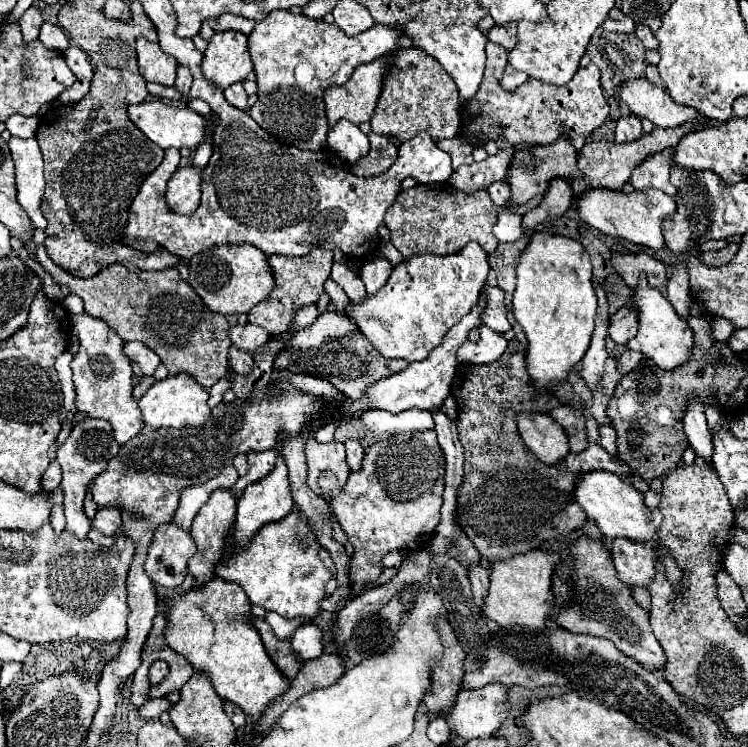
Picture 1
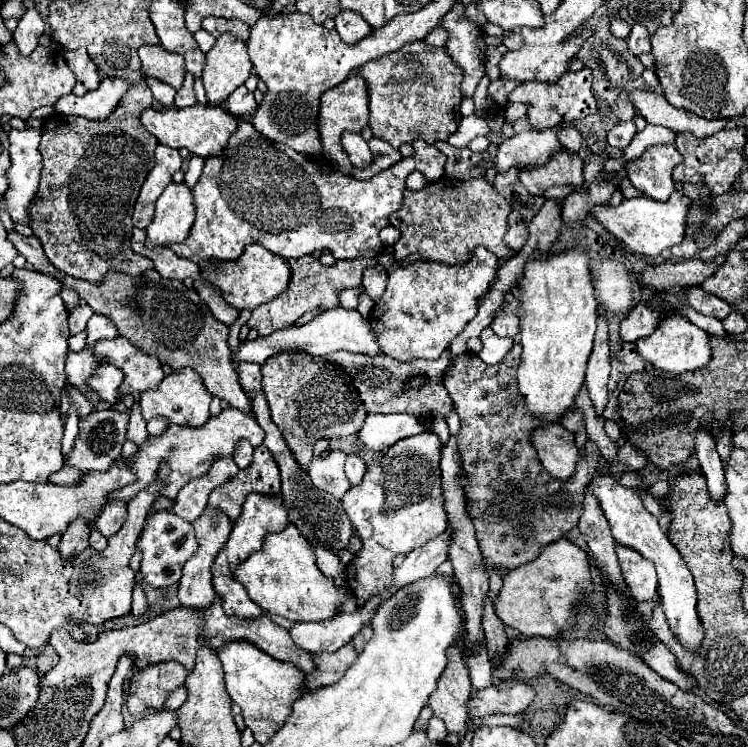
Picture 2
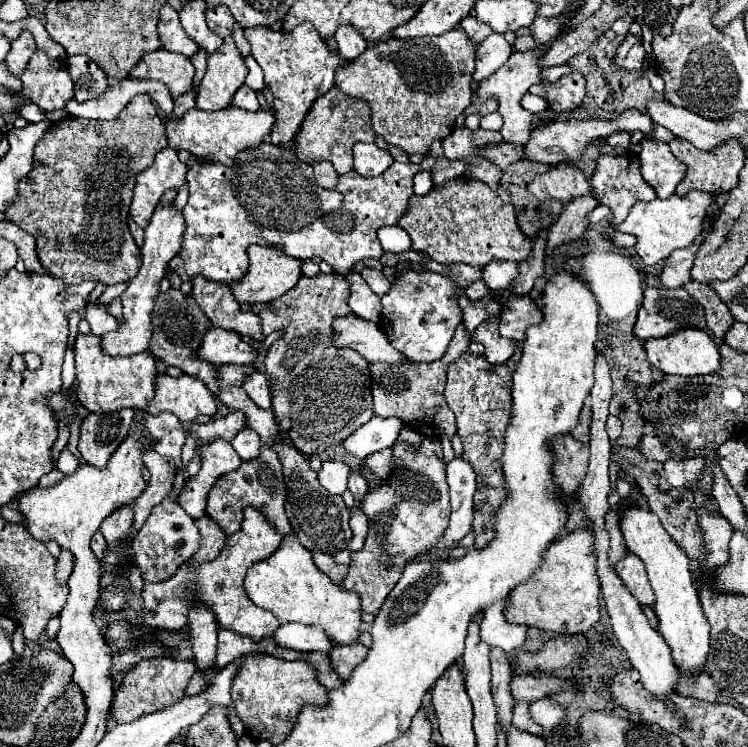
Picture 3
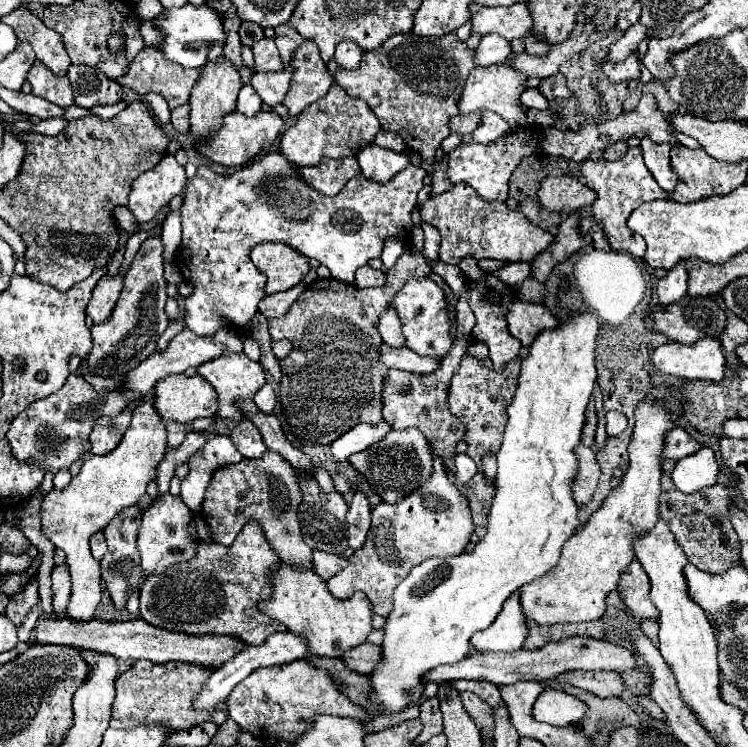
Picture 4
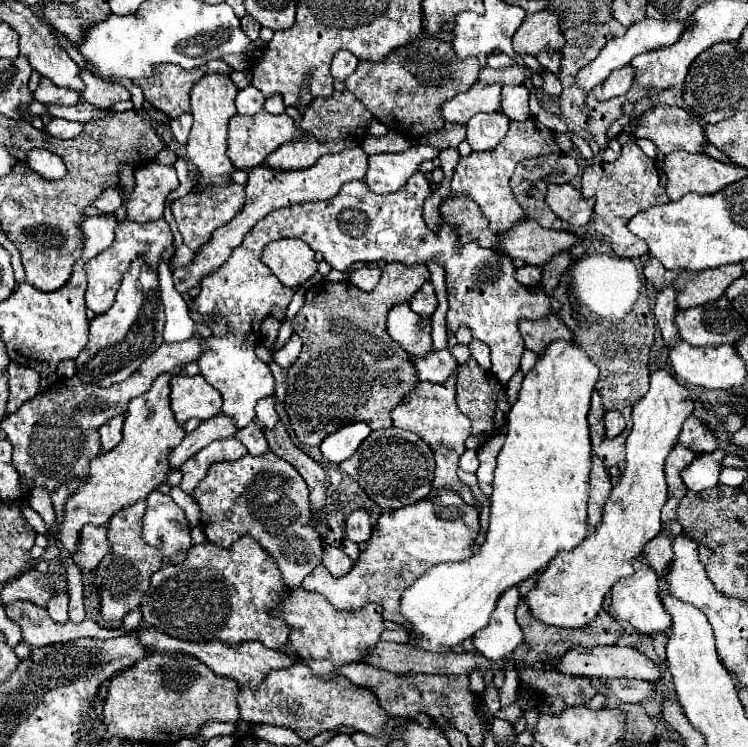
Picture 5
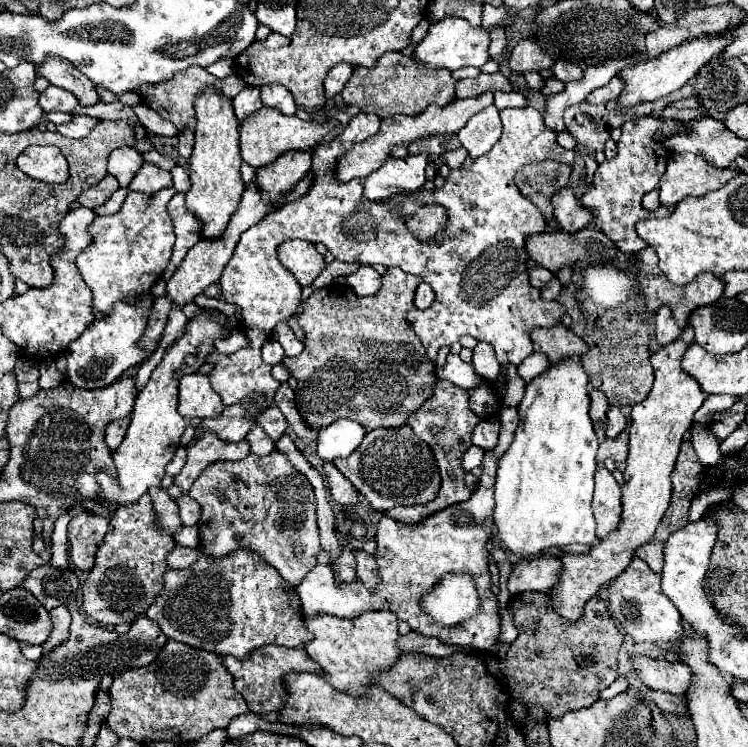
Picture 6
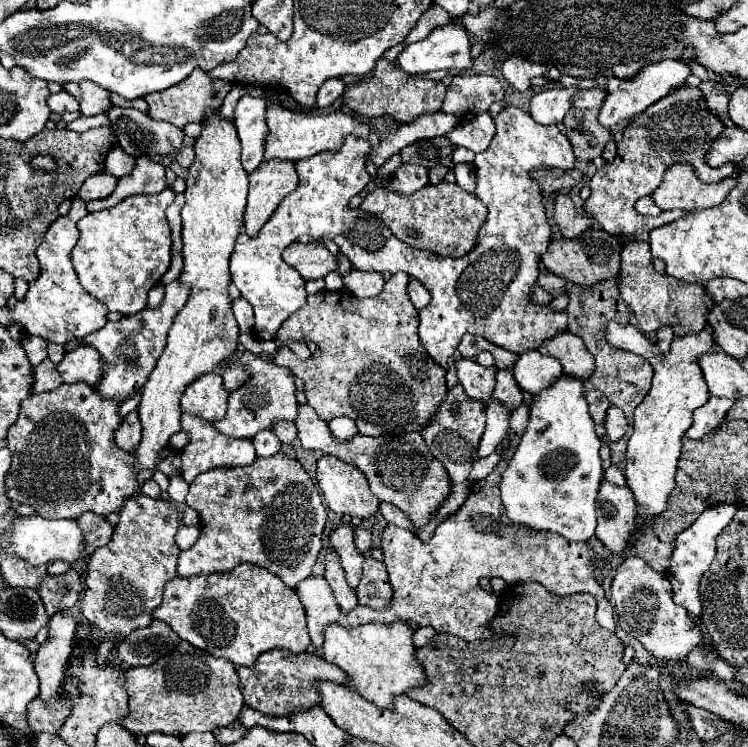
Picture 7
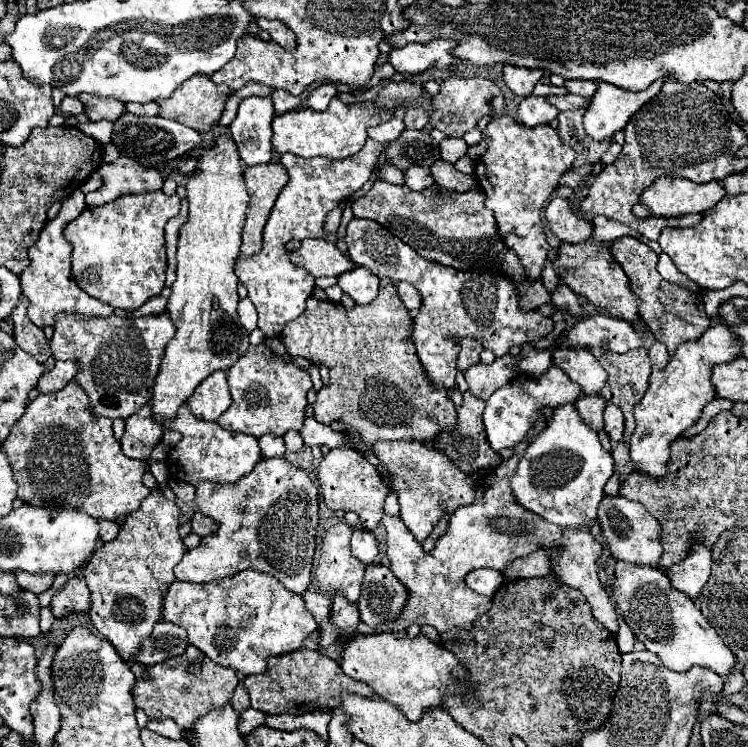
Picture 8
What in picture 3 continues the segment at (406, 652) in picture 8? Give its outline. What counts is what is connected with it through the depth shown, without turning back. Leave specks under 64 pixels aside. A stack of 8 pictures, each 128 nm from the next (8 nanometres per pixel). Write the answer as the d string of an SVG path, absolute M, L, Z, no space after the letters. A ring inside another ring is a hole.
M294 534L284 536L282 544L270 558L252 564L252 568L246 572L244 588L256 606L270 610L278 620L318 624L330 634L334 644L350 644L360 636L360 596L356 592L342 590L342 586L324 576L316 568L312 554L298 542Z

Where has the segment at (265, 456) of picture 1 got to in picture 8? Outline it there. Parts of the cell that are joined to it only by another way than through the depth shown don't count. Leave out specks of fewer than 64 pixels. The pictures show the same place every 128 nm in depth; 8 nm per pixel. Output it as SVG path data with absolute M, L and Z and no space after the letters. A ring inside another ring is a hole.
M262 458L250 474L240 478L236 484L214 484L214 482L198 482L196 484L196 506L198 512L210 516L218 522L218 530L202 538L200 546L188 550L180 564L174 568L178 580L188 582L212 582L226 576L234 576L246 568L266 572L278 578L288 590L296 594L304 594L310 584L310 570L314 558L314 536L318 526L318 490L312 484L310 476L286 462L284 458Z

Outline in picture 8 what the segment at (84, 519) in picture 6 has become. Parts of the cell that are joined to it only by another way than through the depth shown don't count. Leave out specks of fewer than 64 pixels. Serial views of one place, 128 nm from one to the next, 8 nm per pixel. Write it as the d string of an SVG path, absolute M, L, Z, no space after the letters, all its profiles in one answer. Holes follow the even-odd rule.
M98 520L98 524L100 524L100 540L102 542L110 542L110 540L114 540L118 536L120 526L116 522L112 522L112 520Z

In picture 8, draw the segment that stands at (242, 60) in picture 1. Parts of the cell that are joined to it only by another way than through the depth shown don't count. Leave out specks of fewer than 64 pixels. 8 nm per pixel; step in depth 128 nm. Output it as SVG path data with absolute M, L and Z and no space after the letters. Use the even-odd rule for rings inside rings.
M222 134L216 138L214 146L204 150L198 156L198 170L194 176L188 178L186 190L188 190L188 220L180 228L180 240L178 240L178 270L176 270L176 282L172 284L172 294L168 298L168 314L176 326L176 336L168 342L166 354L162 358L158 376L152 386L152 420L166 426L172 420L172 414L178 412L178 408L186 402L186 398L192 396L194 388L212 372L216 370L228 370L250 346L248 332L238 320L238 278L234 274L234 262L240 254L240 234L244 228L246 208L248 208L248 192L246 182L242 178L244 166L238 156L236 144L230 136Z

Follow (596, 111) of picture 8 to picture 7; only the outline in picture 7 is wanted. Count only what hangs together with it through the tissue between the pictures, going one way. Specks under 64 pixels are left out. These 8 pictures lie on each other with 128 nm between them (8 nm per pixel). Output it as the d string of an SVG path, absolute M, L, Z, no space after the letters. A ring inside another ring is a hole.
M660 60L660 62L646 64L644 70L640 70L640 74L636 74L636 78L628 78L628 80L608 78L608 82L606 82L608 96L606 96L606 100L602 104L602 110L600 110L600 116L598 116L600 124L604 128L612 128L620 120L634 118L636 114L644 112L650 104L664 98L670 90L682 86L688 76L690 76L688 62L684 62L684 60Z

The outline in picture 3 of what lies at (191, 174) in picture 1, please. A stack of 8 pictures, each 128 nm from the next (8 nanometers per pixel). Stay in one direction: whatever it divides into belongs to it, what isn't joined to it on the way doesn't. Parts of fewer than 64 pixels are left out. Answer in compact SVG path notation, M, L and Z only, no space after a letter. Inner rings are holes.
M174 204L166 206L156 206L150 224L144 230L144 246L140 248L142 252L142 266L138 270L138 276L128 282L128 288L122 292L122 314L124 314L124 324L118 326L118 330L102 336L102 350L110 356L132 356L138 352L148 350L148 342L152 336L152 308L154 300L160 292L160 280L164 278L164 272L168 268L168 262L174 258L176 252L182 248L182 234L184 234L184 214L182 210L174 208Z

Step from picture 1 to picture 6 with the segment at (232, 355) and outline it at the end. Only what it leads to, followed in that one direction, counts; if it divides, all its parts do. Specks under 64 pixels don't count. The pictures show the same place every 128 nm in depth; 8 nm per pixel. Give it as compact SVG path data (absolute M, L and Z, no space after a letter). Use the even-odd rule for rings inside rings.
M268 406L266 410L262 410L256 416L256 424L260 424L272 440L278 440L288 428L288 422L286 422L284 414L280 414L280 410L276 410L276 406Z

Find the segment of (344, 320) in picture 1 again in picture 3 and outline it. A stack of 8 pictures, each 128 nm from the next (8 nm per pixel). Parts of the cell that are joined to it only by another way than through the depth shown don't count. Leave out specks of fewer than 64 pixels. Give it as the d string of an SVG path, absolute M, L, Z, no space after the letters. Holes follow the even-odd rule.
M356 314L336 318L332 330L334 330L332 346L352 348L368 362L386 362L386 364L406 362L406 358L390 346L384 330L380 330L378 324L368 322ZM212 328L200 346L200 358L214 362L216 366L224 364L252 364L260 354L258 348L252 348L236 332L224 328Z

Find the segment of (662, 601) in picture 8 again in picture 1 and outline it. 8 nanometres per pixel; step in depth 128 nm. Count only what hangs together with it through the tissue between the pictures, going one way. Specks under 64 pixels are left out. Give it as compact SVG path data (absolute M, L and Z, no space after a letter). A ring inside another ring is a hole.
M626 538L612 540L612 556L616 566L616 576L634 586L650 586L654 576L654 550L648 542L634 542Z

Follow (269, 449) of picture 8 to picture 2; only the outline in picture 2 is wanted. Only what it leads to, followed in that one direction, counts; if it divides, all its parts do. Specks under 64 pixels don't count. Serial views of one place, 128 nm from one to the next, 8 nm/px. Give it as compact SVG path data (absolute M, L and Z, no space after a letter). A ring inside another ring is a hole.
M244 440L236 446L234 462L238 464L238 468L248 468L248 466L250 466L250 462L252 462L252 452L254 452L254 448L252 448L248 442L244 442Z

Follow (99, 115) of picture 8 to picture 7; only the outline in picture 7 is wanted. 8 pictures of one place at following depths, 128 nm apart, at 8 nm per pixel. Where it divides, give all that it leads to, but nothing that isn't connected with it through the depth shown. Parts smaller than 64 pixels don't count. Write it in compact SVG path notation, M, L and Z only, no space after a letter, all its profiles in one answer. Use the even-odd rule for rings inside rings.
M66 82L62 84L62 88L66 92L70 92L78 102L80 102L80 112L84 116L96 116L106 112L112 104L110 104L110 92L104 90L102 86L96 86L94 82Z

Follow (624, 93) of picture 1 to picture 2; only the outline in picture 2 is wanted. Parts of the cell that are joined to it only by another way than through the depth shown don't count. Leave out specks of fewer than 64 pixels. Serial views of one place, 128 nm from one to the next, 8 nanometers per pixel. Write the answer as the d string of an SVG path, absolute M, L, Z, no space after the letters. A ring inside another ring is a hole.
M632 90L630 102L648 124L658 124L678 134L690 132L696 138L712 136L718 130L722 130L728 122L726 119L700 118L690 110L678 110L664 98L664 94L656 94L652 90Z

